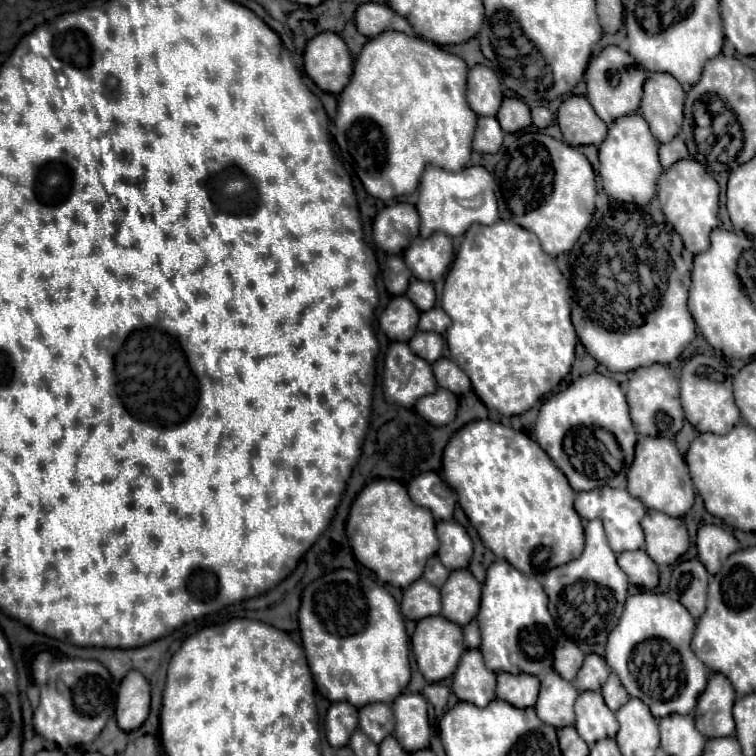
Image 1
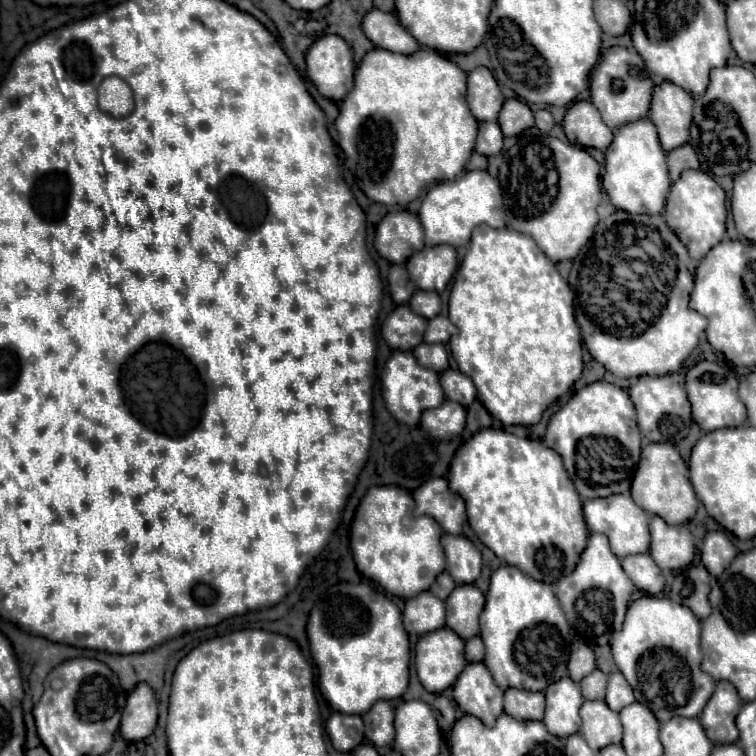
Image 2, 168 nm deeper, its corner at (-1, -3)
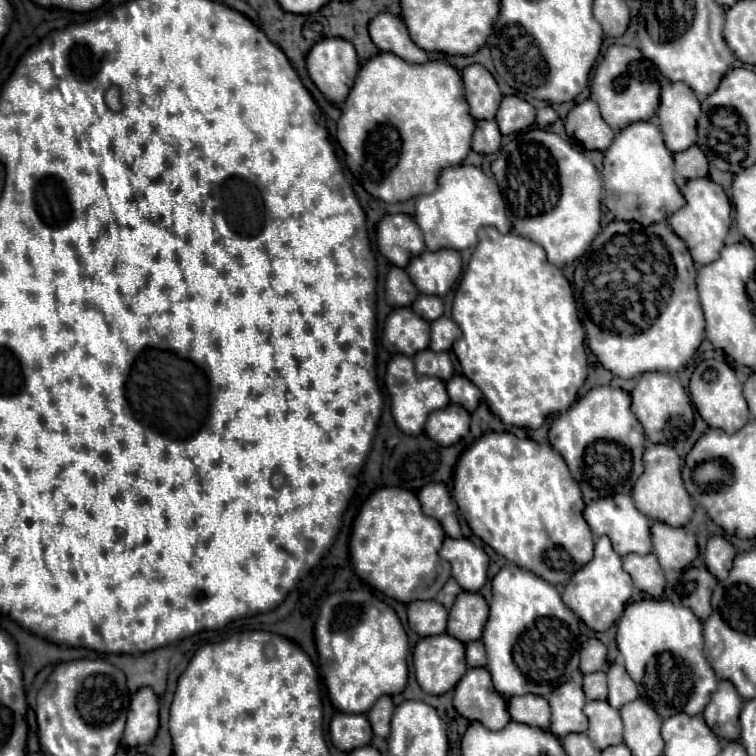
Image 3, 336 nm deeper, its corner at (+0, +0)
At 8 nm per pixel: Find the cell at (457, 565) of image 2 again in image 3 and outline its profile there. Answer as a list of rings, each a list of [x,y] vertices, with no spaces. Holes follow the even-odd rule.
[[[447,537],[439,555],[451,563],[451,575],[463,591],[479,591],[485,585],[489,557],[483,547],[477,547],[465,537]]]

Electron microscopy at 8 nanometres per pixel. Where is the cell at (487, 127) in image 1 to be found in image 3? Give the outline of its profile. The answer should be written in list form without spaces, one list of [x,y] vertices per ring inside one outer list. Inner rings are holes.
[[[477,121],[477,129],[473,135],[473,151],[489,155],[497,153],[501,147],[501,133],[497,123],[491,121]]]

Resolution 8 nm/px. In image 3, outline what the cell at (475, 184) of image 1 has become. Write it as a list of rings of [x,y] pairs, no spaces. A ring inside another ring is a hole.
[[[455,165],[447,167],[441,173],[439,187],[431,195],[421,195],[421,213],[419,213],[419,197],[415,205],[415,221],[425,235],[425,245],[429,251],[435,249],[471,249],[477,243],[479,227],[491,225],[501,233],[511,231],[511,223],[507,221],[505,205],[499,193],[497,183],[483,173],[481,167],[473,165]]]

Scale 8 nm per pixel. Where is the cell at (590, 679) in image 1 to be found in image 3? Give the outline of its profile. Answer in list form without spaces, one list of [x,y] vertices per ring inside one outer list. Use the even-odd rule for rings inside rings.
[[[603,671],[597,673],[589,673],[583,677],[583,691],[585,697],[591,699],[607,699],[607,679]]]

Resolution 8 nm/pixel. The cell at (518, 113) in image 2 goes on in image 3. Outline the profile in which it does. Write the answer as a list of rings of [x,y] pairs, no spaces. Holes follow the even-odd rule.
[[[517,95],[503,97],[497,113],[497,123],[503,135],[523,131],[535,123],[535,109]]]

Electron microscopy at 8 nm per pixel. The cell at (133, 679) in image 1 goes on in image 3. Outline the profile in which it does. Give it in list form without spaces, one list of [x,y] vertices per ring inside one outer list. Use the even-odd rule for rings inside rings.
[[[141,687],[127,711],[127,727],[123,733],[123,743],[127,747],[139,747],[153,741],[159,729],[159,699],[151,687]]]

